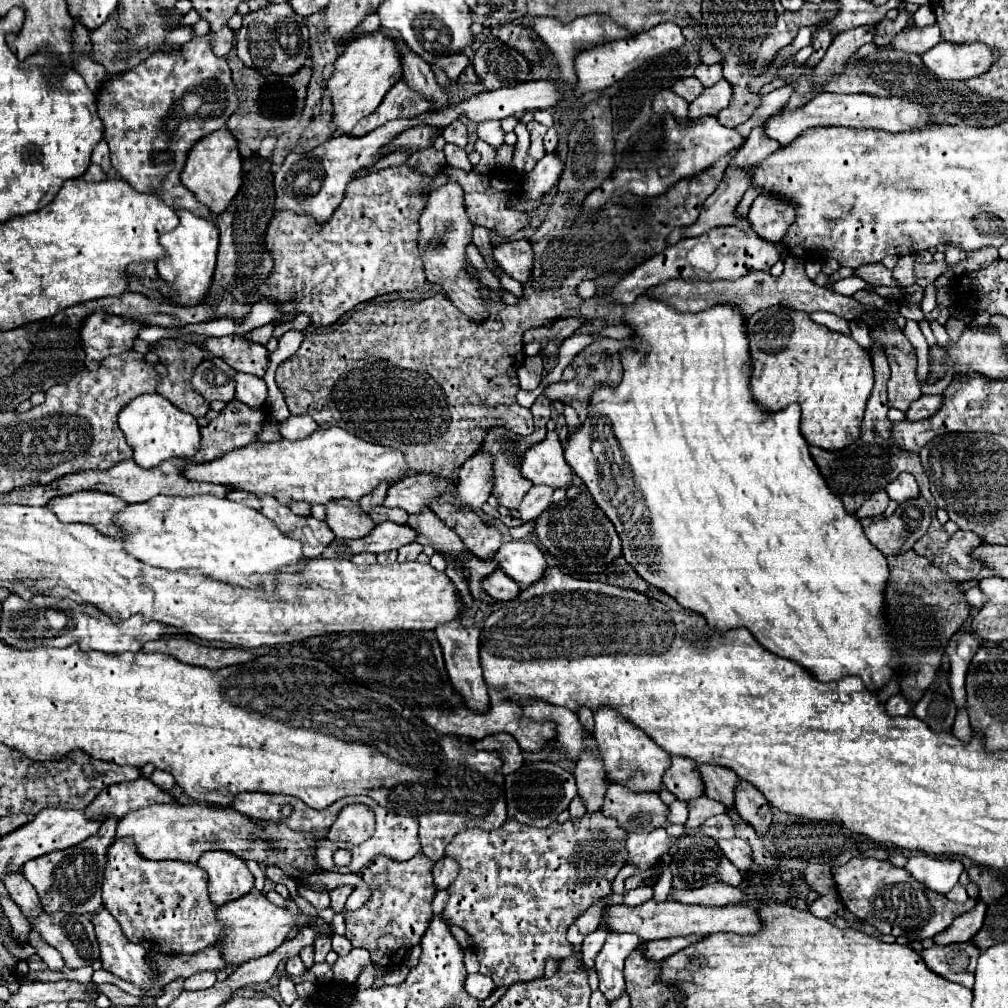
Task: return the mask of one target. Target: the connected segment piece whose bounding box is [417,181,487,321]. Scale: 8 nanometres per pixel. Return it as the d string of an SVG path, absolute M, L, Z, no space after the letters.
M449 181L429 193L427 205L419 219L419 227L421 229L419 229L417 245L419 245L419 257L423 261L427 281L433 285L441 285L445 289L447 297L453 301L453 305L457 305L473 321L485 319L487 307L483 305L477 285L473 279L465 277L467 275L465 267L469 265L465 261L465 245L471 243L473 223L469 221L469 217L465 213L465 191L461 189L459 183Z

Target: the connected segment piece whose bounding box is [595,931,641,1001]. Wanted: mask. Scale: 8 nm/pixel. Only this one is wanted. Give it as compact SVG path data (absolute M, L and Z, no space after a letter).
M609 933L603 949L595 957L595 971L599 975L599 989L613 1001L625 991L623 981L623 961L625 957L641 943L641 939L633 933Z

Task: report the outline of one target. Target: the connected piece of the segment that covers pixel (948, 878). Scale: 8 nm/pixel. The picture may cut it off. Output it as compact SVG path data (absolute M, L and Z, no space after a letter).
M915 855L905 863L903 869L909 871L915 881L925 885L925 889L933 889L939 895L947 895L953 885L957 885L959 875L963 871L963 863L953 859L933 859L927 855Z

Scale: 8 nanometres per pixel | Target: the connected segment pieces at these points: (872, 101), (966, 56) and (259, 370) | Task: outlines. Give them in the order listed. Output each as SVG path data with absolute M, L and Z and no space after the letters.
M823 91L801 109L781 111L769 117L765 125L765 133L785 147L793 143L801 133L817 127L873 127L873 129L897 133L897 131L915 131L915 129L931 127L933 123L929 123L927 119L929 119L929 111L925 109L925 105L917 105L907 97L869 97L865 93L839 95L839 93Z
M941 41L923 53L921 61L937 79L959 81L985 73L993 63L993 55L983 43L953 45Z
M227 335L227 337L203 337L203 347L207 353L221 357L237 371L251 373L257 377L265 375L269 353L263 345L243 341L243 337L239 335Z

